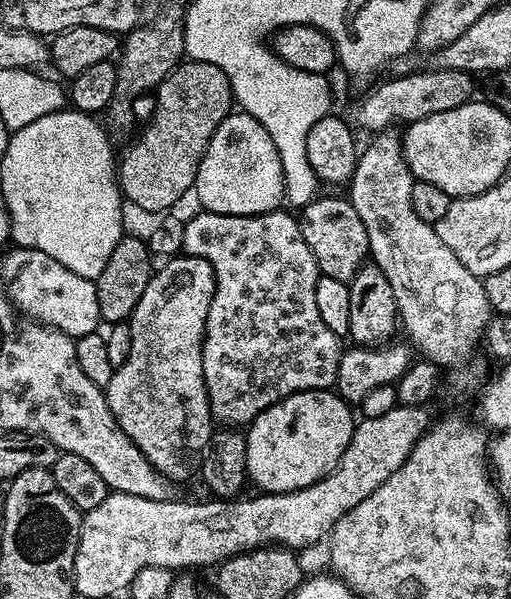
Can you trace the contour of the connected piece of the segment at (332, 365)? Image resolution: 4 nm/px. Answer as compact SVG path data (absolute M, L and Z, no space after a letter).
M278 208L269 214L252 214L251 216L235 216L234 214L216 214L205 210L193 219L188 219L183 228L183 251L186 254L207 260L215 276L215 292L211 300L211 308L207 312L205 321L205 339L201 341L203 354L203 380L209 397L209 411L218 423L229 428L241 428L253 421L267 408L281 402L287 396L298 394L304 390L328 390L337 381L339 360L343 353L342 339L327 324L323 324L319 316L319 307L315 305L315 284L319 277L317 261L311 256L311 248L307 248L307 240L303 240L300 221L289 214L284 214L284 209Z

